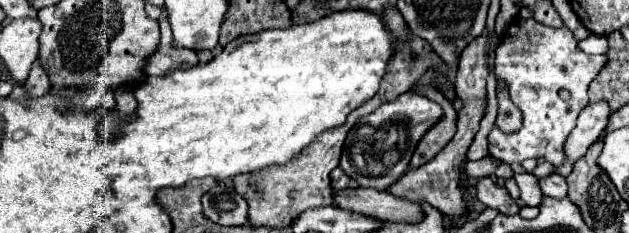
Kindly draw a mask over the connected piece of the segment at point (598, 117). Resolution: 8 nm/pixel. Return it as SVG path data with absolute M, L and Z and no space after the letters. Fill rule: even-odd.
M593 102L581 110L577 118L577 126L573 128L573 132L565 142L565 154L569 160L563 166L557 166L557 174L561 176L571 174L573 164L587 152L587 148L599 138L599 134L607 126L609 114L611 110L607 102Z

